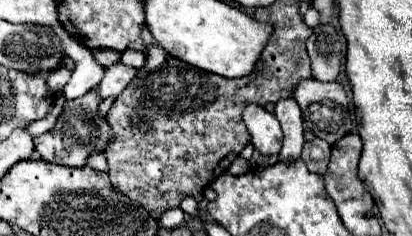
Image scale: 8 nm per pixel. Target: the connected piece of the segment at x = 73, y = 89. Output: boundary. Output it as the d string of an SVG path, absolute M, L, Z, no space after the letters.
M60 25L54 29L54 33L62 43L64 55L74 61L72 79L64 87L64 95L66 95L66 99L76 99L76 97L88 93L90 89L94 89L102 81L104 67L94 59L92 51L88 47L84 47L76 39L72 39Z

